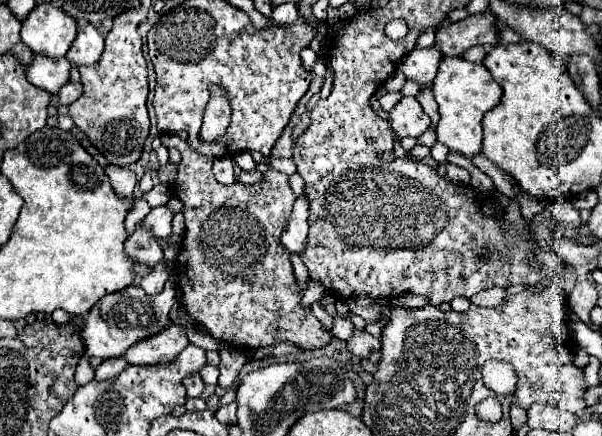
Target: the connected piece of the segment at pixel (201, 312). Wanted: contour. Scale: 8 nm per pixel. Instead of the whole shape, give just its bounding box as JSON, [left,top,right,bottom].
[161,134,333,350]

